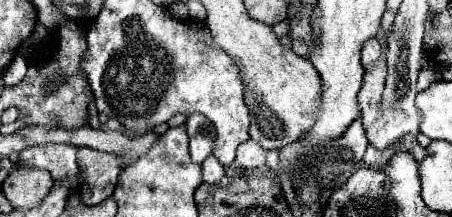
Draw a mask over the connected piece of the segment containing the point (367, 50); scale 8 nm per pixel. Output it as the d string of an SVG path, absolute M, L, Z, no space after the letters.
M376 37L370 39L370 41L364 43L364 47L362 47L362 65L364 65L364 67L370 67L374 61L378 61L380 53L382 53L380 41L378 41Z

